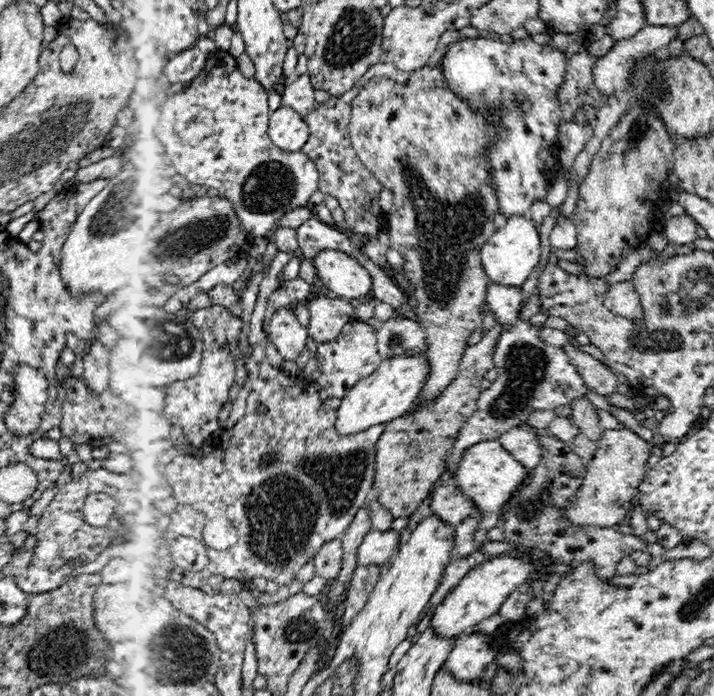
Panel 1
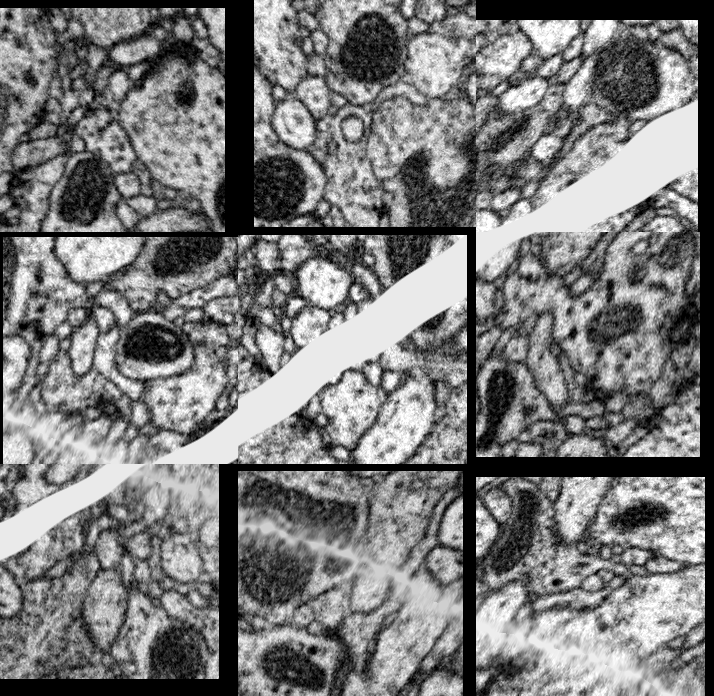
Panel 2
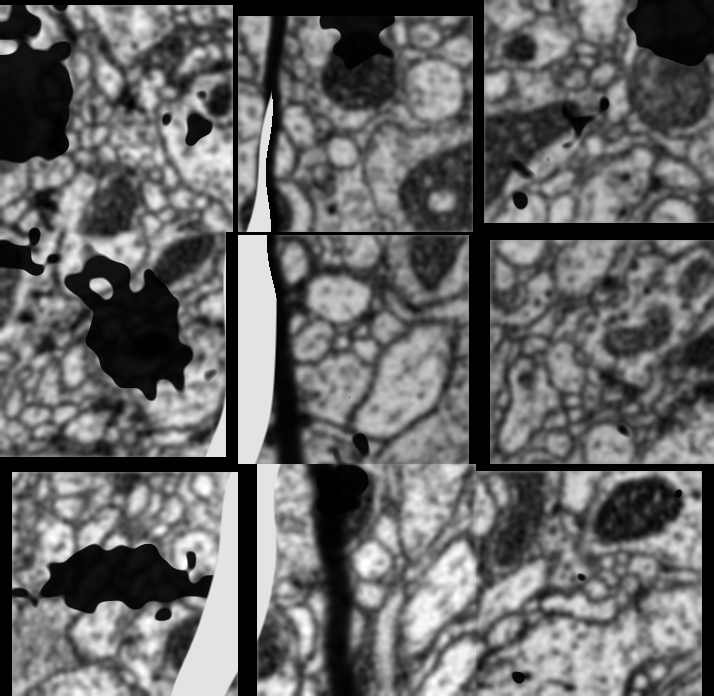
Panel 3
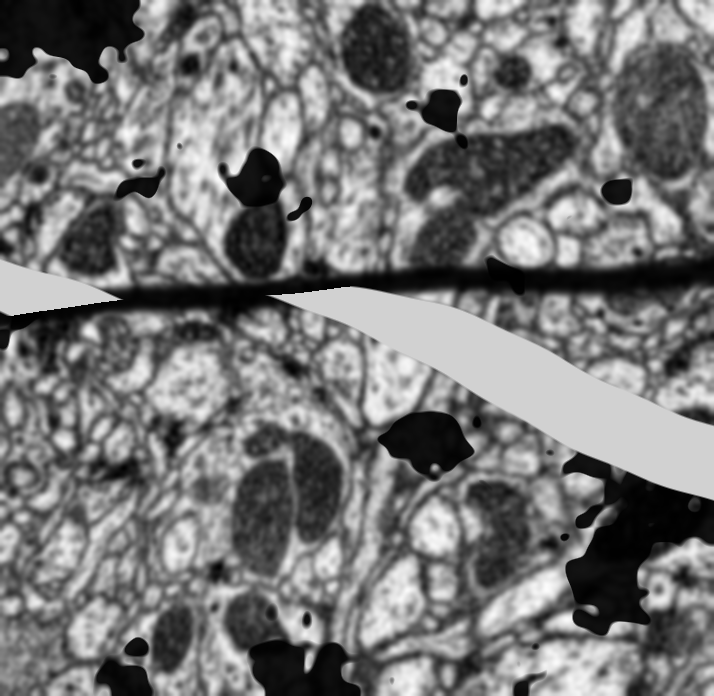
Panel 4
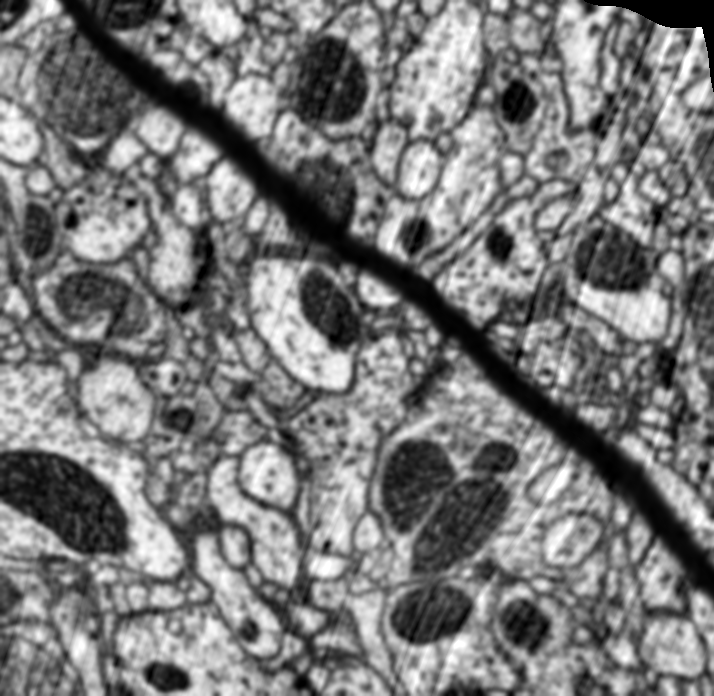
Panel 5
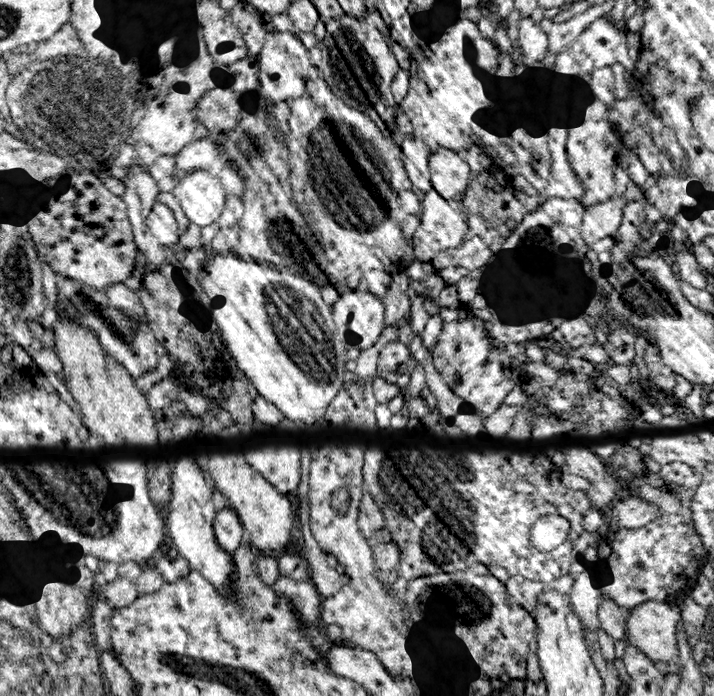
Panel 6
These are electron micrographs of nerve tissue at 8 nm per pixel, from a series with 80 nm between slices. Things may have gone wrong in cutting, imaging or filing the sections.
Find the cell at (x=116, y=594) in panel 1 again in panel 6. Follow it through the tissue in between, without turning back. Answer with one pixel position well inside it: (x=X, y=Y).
(x=650, y=625)

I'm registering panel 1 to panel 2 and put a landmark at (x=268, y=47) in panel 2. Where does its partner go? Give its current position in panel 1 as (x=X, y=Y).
(x=260, y=68)

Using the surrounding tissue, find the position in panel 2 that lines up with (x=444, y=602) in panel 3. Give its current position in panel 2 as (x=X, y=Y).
(x=424, y=624)

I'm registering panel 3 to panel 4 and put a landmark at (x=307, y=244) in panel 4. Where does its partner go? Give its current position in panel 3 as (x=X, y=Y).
(x=309, y=226)

